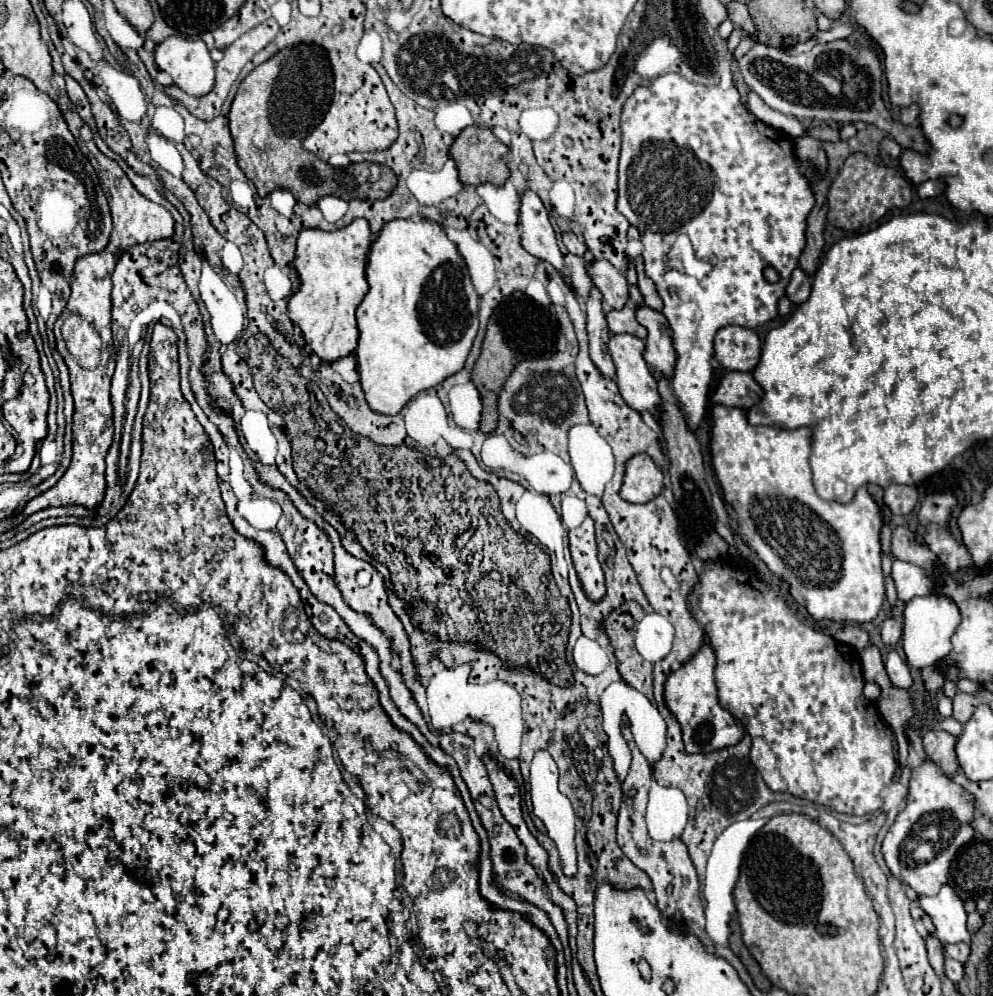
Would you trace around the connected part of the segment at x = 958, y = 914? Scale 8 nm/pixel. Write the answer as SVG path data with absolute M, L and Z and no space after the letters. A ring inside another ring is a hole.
M943 885L937 895L919 897L919 903L925 915L931 917L935 935L942 944L971 941L971 935L965 929L967 913L963 909L963 899L951 885Z

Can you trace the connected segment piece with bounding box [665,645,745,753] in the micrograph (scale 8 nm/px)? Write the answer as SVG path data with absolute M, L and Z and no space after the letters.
M703 645L691 661L673 671L665 681L665 703L681 725L683 745L687 753L719 751L737 745L745 735L739 721L735 721L735 717L719 705L713 671L715 671L713 649L709 645Z

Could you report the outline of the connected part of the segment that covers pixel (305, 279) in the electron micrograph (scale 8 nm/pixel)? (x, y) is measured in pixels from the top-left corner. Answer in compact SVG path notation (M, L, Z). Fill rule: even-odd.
M355 219L351 225L331 233L303 229L297 237L295 259L289 267L297 271L299 289L289 297L287 313L293 325L301 329L313 353L325 363L333 363L355 351L359 337L355 329L355 309L369 289L365 281L367 249L371 247L369 237L369 225L363 219Z

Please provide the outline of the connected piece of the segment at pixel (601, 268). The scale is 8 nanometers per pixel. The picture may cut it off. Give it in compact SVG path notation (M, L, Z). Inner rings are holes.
M595 259L593 263L587 263L587 273L591 277L591 283L601 291L603 301L609 307L621 309L627 303L627 279L609 261Z

